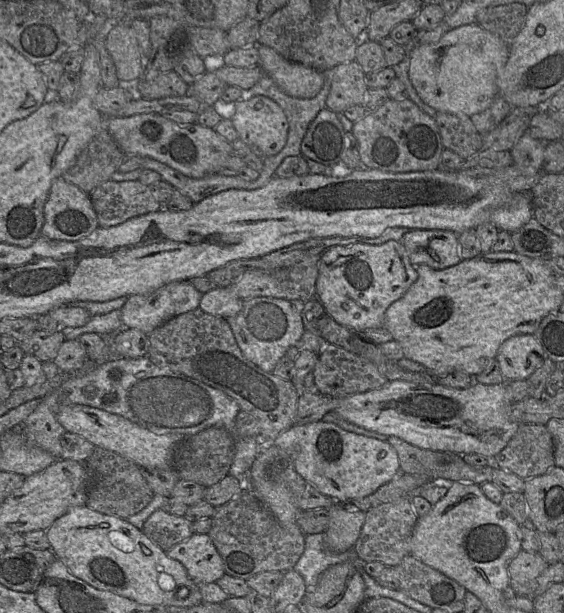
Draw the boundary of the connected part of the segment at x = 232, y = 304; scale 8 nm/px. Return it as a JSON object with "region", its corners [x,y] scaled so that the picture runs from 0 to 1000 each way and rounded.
{"region":[[[387,468],[358,481],[351,502],[363,511],[402,520],[427,506],[429,494],[431,489],[408,468]]]}

